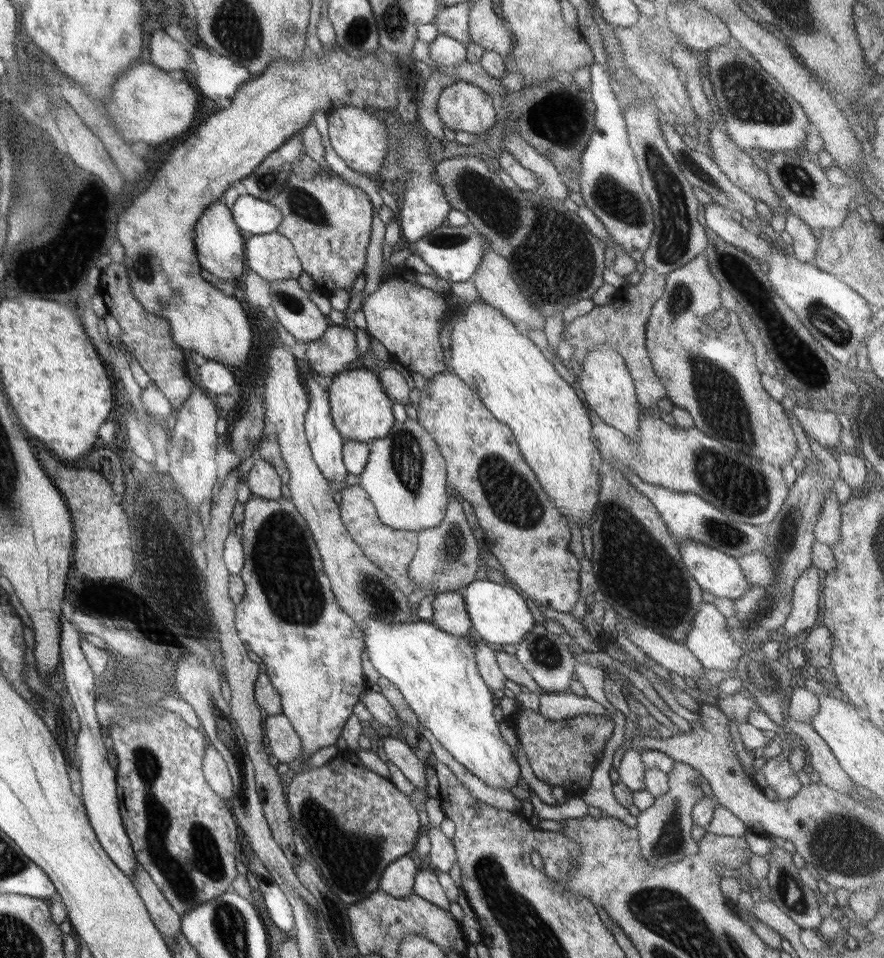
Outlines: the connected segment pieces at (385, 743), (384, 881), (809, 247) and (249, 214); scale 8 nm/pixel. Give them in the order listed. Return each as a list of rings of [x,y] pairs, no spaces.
[[[388,736],[382,738],[382,748],[387,760],[395,764],[415,788],[425,788],[425,765],[415,757],[415,753],[406,743]]]
[[[400,856],[390,862],[381,872],[378,888],[396,899],[410,896],[417,871],[410,857]]]
[[[793,214],[785,215],[785,232],[793,239],[793,257],[801,262],[814,264],[816,251],[816,239],[811,233],[810,228]]]
[[[239,195],[230,211],[237,228],[249,235],[270,234],[281,223],[281,212],[275,206],[249,195]]]

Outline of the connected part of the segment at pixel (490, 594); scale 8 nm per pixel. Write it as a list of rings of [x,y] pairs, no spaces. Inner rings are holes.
[[[475,580],[462,587],[459,593],[463,596],[463,604],[473,630],[485,642],[515,646],[537,624],[523,597],[511,587],[489,582],[489,580]]]

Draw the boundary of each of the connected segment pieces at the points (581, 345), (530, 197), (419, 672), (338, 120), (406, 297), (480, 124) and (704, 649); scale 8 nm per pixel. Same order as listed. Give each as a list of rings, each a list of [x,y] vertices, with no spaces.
[[[645,267],[643,274],[640,276],[640,282],[636,285],[628,285],[628,295],[623,296],[621,306],[594,305],[586,315],[571,320],[570,324],[565,324],[562,328],[560,338],[572,347],[572,357],[579,365],[583,363],[583,357],[589,349],[593,349],[595,345],[605,345],[621,356],[625,367],[631,375],[634,384],[634,393],[641,410],[658,414],[656,410],[656,402],[665,396],[665,388],[657,378],[655,370],[650,364],[647,356],[645,340],[645,329],[650,314],[649,310],[659,300],[663,294],[664,278],[657,271],[649,267]]]
[[[451,157],[441,160],[433,168],[433,179],[441,185],[449,207],[462,212],[467,217],[468,226],[475,230],[495,254],[500,254],[509,262],[511,278],[519,287],[519,292],[543,316],[553,316],[555,312],[560,312],[579,300],[591,299],[591,295],[603,284],[604,245],[590,234],[577,213],[565,209],[560,200],[542,196],[542,190],[532,193],[513,191],[505,187],[497,173],[491,172],[483,161],[475,157]]]
[[[369,617],[361,631],[373,668],[399,690],[418,722],[461,766],[497,790],[521,784],[517,761],[492,716],[493,695],[475,664],[477,642],[445,634],[431,622],[415,618],[409,623],[389,625]]]
[[[351,105],[331,108],[326,112],[328,139],[343,165],[359,174],[378,174],[387,152],[387,133],[383,121],[373,117],[372,111]]]
[[[387,280],[367,297],[363,298],[362,310],[366,332],[379,341],[389,359],[401,364],[408,372],[417,372],[430,379],[437,373],[446,372],[438,334],[439,320],[447,305],[443,295],[425,288],[419,283],[409,284],[405,280]]]
[[[458,81],[441,90],[437,114],[445,128],[484,134],[495,124],[495,97],[477,86]]]
[[[712,603],[701,604],[683,644],[707,670],[725,670],[729,675],[744,653],[742,645],[729,636],[725,616]]]

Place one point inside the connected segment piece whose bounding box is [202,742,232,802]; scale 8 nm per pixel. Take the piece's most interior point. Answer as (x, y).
(215, 772)

